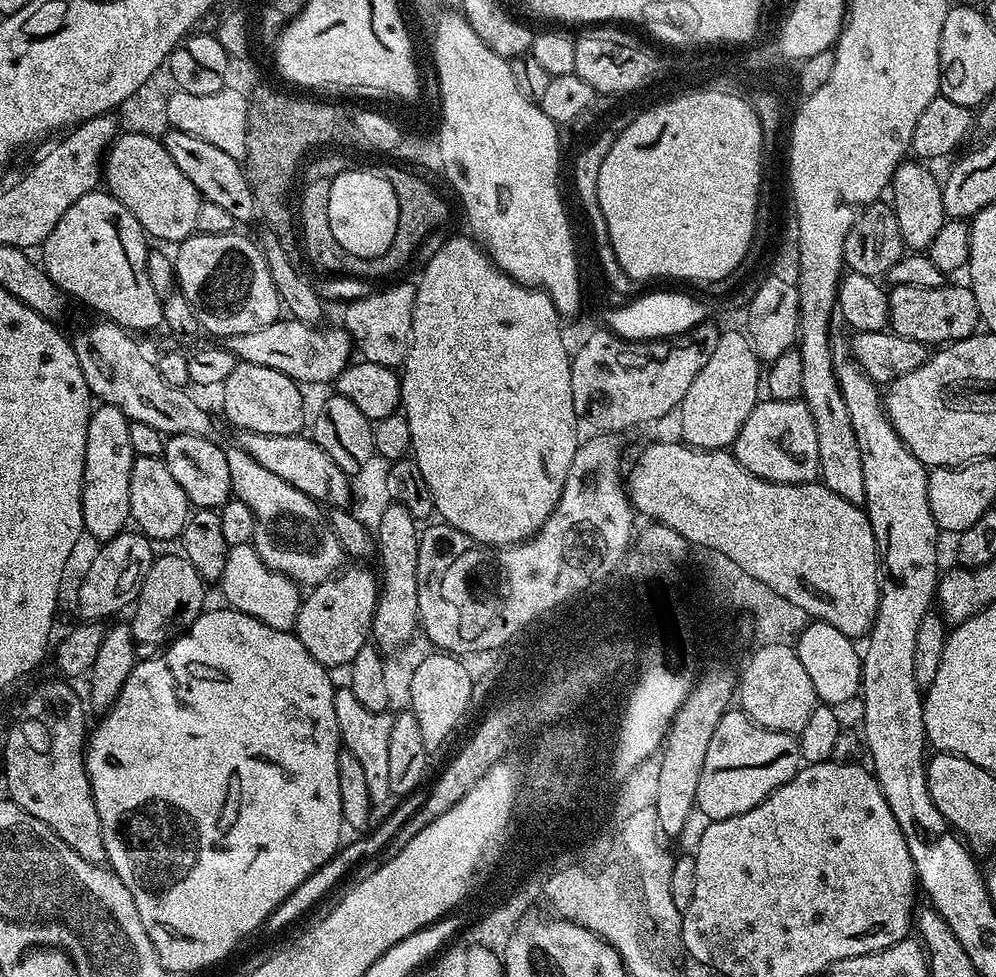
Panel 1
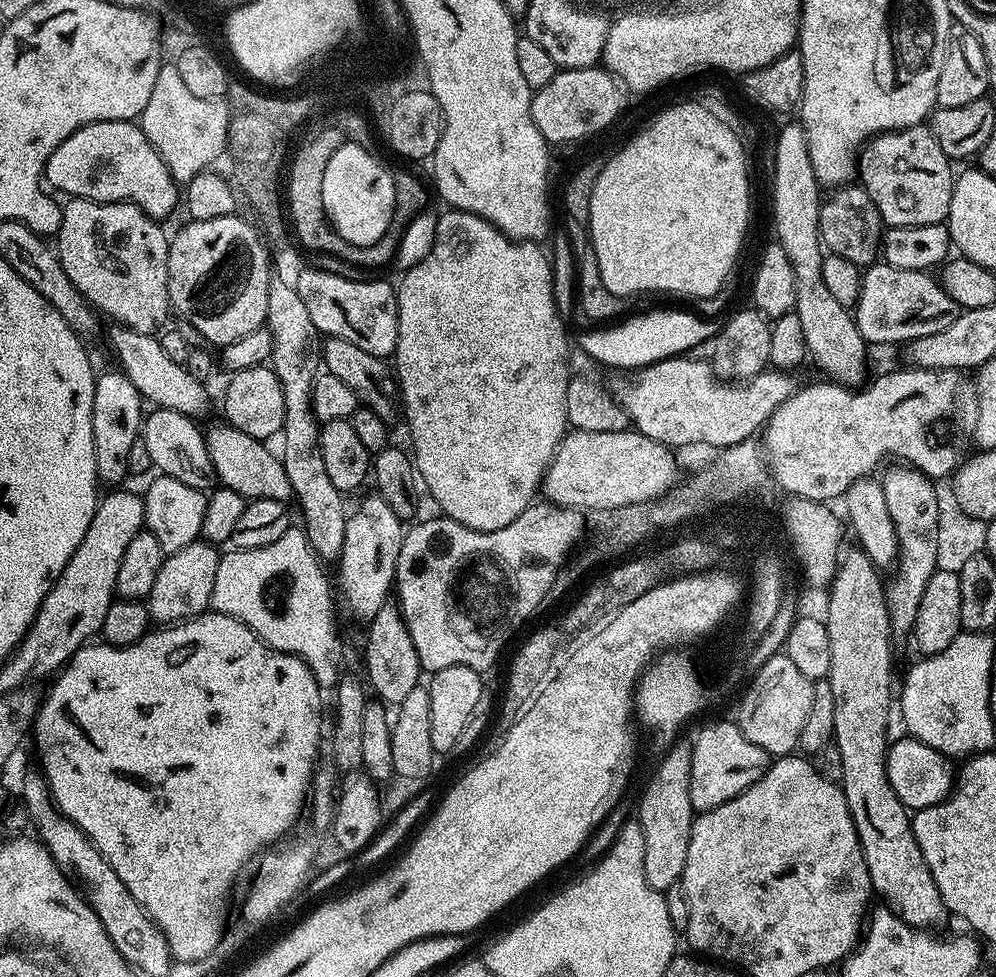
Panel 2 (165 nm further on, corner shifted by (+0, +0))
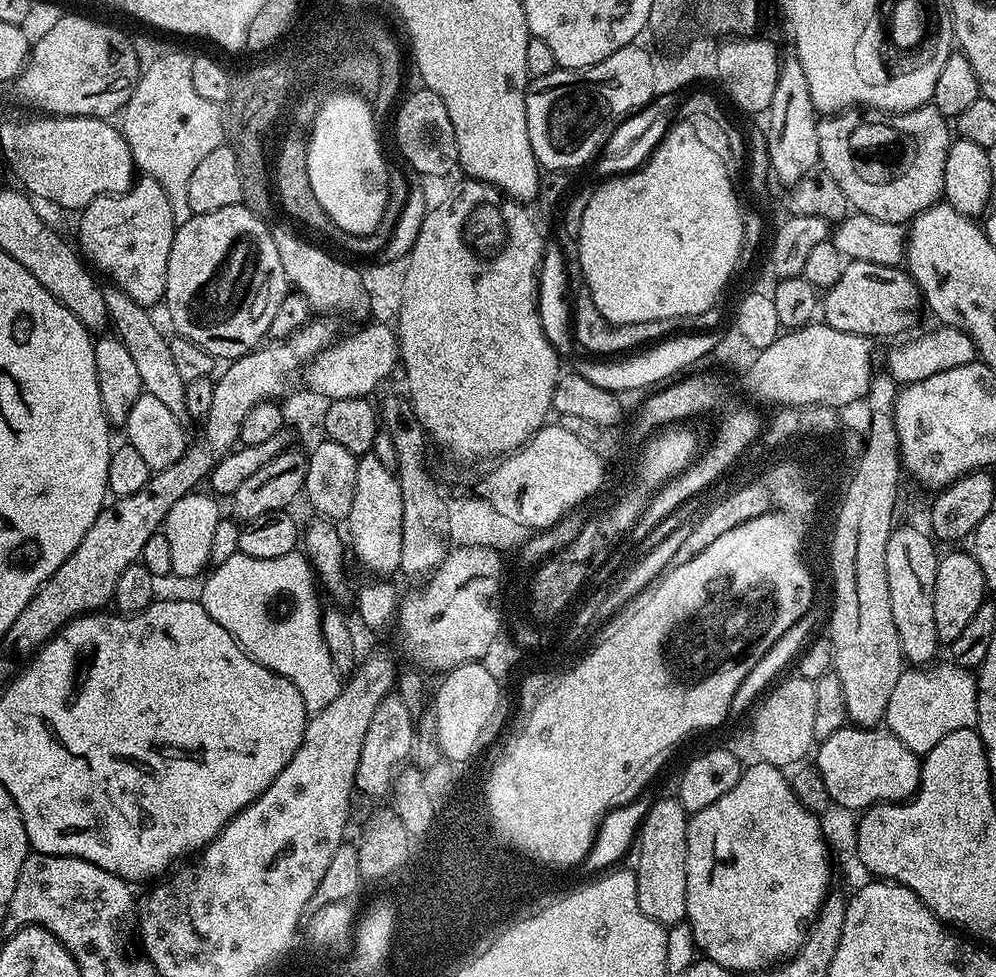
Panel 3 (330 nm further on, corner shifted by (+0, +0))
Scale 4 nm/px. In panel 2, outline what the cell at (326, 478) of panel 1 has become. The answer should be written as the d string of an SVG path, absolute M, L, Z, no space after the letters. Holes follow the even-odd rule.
M112 326L108 332L108 344L116 355L119 371L124 373L149 405L174 410L184 416L200 418L208 408L208 392L205 381L194 378L185 365L174 362L162 350L159 339L153 334L142 334L123 326Z

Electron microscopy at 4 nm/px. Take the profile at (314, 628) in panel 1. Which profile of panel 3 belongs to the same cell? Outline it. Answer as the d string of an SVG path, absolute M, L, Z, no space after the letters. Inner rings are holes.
M372 454L361 456L358 459L358 486L354 490L354 506L350 506L346 527L352 535L351 551L356 551L357 558L370 571L376 572L372 574L380 578L388 578L391 577L392 571L395 573L399 569L402 558L402 490L400 483L396 480L395 471L382 466L378 458Z

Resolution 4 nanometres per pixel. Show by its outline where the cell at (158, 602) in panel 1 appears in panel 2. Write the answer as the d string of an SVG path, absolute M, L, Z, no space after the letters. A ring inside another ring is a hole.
M203 538L195 540L190 546L182 546L182 550L167 553L158 570L158 578L154 578L154 586L146 598L149 621L160 626L171 626L209 611L214 574L218 574L220 557L217 545L209 544Z

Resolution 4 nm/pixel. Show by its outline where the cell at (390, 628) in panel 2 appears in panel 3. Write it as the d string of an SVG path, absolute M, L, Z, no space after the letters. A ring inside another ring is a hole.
M389 694L386 698L382 698L382 702L378 702L378 710L374 710L374 718L370 718L370 730L366 730L366 738L362 742L362 754L356 771L356 792L360 794L365 792L368 796L386 795L387 797L393 791L393 784L400 769L413 755L413 752L414 718L410 714L410 710L406 710L406 705L398 694Z

